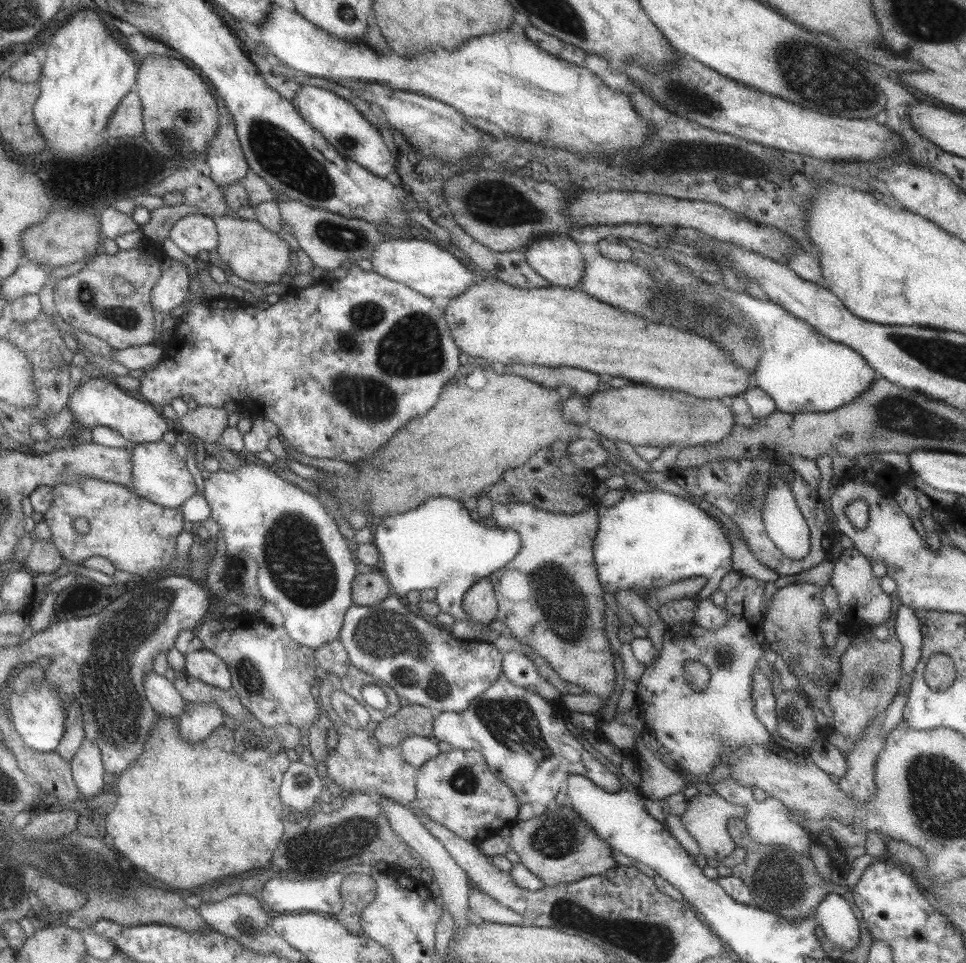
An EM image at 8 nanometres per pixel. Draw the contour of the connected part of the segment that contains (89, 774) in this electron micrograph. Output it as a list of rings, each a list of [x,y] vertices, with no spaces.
[[[84,738],[69,761],[71,776],[81,798],[90,798],[106,788],[103,784],[105,769],[98,745]]]

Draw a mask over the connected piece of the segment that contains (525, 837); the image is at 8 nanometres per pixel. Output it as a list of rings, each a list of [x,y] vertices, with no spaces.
[[[567,803],[551,805],[541,815],[514,821],[509,828],[507,841],[510,849],[517,853],[520,864],[543,882],[544,887],[552,888],[587,876],[601,875],[616,866],[615,859],[611,857],[612,848],[597,837],[595,831]]]

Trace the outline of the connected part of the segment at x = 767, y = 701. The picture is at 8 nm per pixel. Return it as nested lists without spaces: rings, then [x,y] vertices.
[[[760,670],[754,673],[751,680],[751,699],[753,699],[753,712],[772,736],[775,731],[777,732],[776,700],[770,682]]]

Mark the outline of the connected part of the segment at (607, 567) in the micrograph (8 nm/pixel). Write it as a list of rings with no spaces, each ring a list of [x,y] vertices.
[[[625,486],[622,491],[623,495],[612,506],[604,507],[600,502],[594,506],[595,513],[597,513],[598,516],[598,530],[596,531],[596,536],[593,540],[592,555],[598,580],[604,592],[609,592],[615,596],[615,591],[617,591],[617,589],[633,590],[633,586],[637,586],[637,588],[642,588],[644,590],[654,589],[657,586],[665,586],[679,579],[702,576],[706,578],[705,585],[703,585],[703,588],[701,588],[696,596],[703,598],[710,597],[711,593],[715,592],[719,588],[721,578],[723,578],[727,572],[732,570],[731,543],[729,543],[728,537],[723,534],[723,530],[721,529],[721,526],[719,526],[720,522],[718,522],[717,519],[714,520],[709,512],[705,510],[704,505],[699,501],[688,501],[667,491],[663,492],[660,489],[636,491]]]

